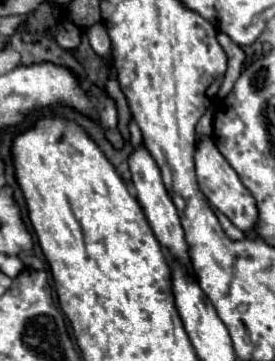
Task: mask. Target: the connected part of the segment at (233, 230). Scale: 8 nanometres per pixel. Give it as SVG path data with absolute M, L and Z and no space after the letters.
M213 208L213 212L217 214L217 218L219 218L219 222L221 222L223 230L225 230L225 234L227 234L231 240L243 240L243 238L245 238L245 234L243 234L237 226L233 226L233 224L231 224L231 220L229 220L225 214L221 214L221 212L219 212L219 210L215 210L215 208Z

